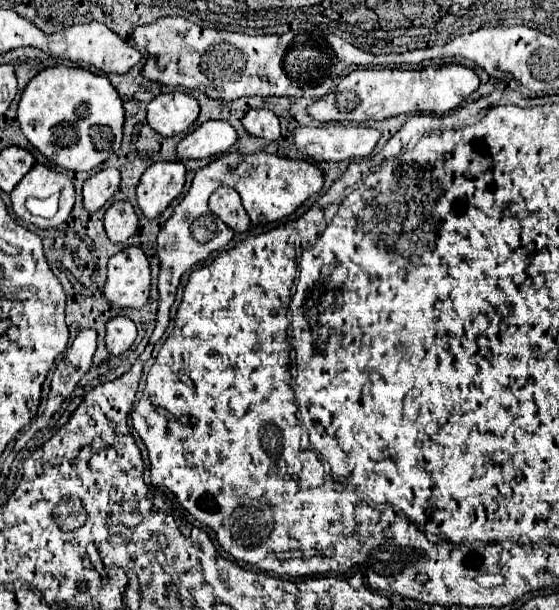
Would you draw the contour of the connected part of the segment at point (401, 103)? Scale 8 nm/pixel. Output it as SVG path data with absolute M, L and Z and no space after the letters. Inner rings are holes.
M451 63L441 67L427 67L419 71L399 71L399 69L381 69L381 71L365 71L357 69L345 75L337 89L313 101L307 107L307 113L321 121L371 121L371 119L387 119L395 115L411 115L411 113L449 113L457 109L475 89L479 87L479 77L473 69Z

